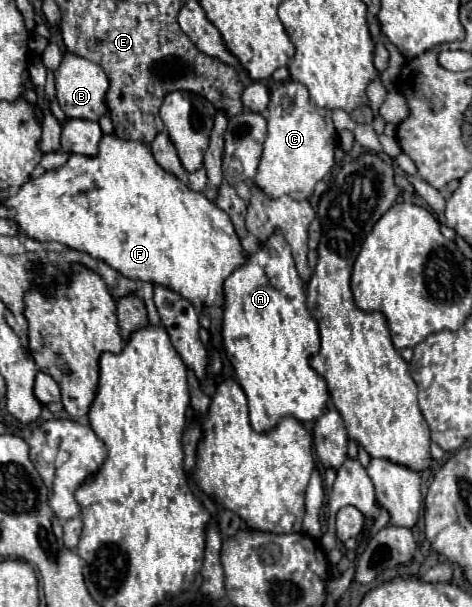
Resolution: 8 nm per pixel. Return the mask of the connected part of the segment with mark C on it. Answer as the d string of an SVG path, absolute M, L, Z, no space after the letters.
M297 81L281 83L271 93L269 119L267 119L267 139L263 143L261 163L255 175L255 185L259 185L267 197L289 195L293 199L309 199L313 187L331 171L335 153L335 127L331 119L331 109L321 109L311 105L305 85Z

